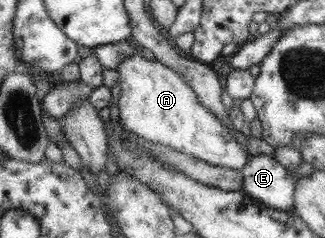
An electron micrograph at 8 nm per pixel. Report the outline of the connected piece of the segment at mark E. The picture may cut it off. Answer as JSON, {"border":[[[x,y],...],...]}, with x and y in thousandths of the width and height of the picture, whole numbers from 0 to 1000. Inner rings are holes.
{"border":[[[797,647],[763,664],[763,689],[738,710],[748,748],[745,807],[775,836],[794,836],[818,866],[849,882],[880,887],[898,878],[905,748],[889,714],[865,693],[840,655]]]}

